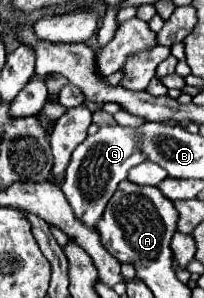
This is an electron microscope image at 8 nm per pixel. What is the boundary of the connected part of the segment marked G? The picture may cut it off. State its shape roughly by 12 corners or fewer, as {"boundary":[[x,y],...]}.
{"boundary":[[100,127],[72,153],[62,191],[88,229],[144,161],[136,129]]}

